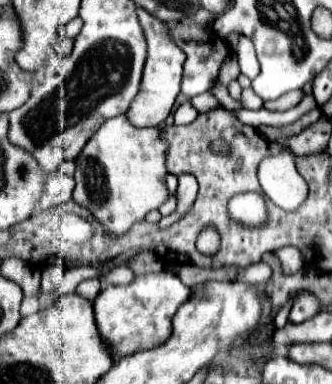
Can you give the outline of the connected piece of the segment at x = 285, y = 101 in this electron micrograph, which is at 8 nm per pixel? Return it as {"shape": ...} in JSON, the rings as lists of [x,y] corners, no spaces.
{"shape":[[[302,90],[290,91],[282,95],[280,99],[276,99],[276,101],[268,101],[268,103],[264,103],[264,107],[270,109],[270,111],[286,111],[286,109],[294,107],[294,105],[302,99],[303,95],[304,92]]]}

